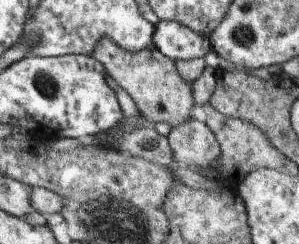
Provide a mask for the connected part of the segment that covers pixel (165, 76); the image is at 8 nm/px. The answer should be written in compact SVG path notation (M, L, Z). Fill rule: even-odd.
M102 37L90 56L104 66L109 80L114 85L125 90L134 102L136 110L150 125L165 122L174 129L195 117L192 112L194 104L189 83L177 74L175 61L162 55L153 44L138 53L128 53L107 37Z

